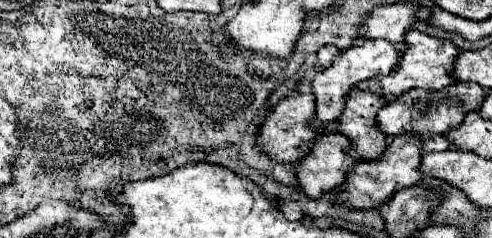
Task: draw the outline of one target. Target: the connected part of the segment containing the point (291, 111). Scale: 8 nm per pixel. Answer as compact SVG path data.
M293 94L283 98L277 106L271 108L271 112L267 114L267 118L263 120L263 124L259 126L257 134L255 134L255 142L259 146L259 150L263 154L267 154L273 162L279 164L293 164L299 158L305 156L305 152L309 152L317 132L313 128L309 128L309 122L315 116L315 98L313 94Z

